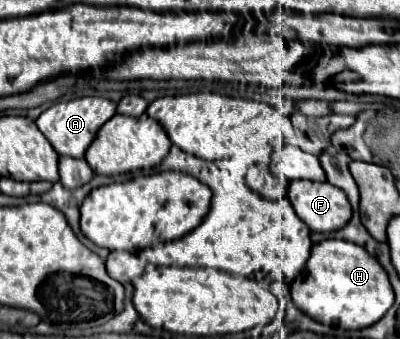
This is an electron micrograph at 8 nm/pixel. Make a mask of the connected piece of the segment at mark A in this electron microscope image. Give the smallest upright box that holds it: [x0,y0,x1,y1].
[36,96,116,158]

